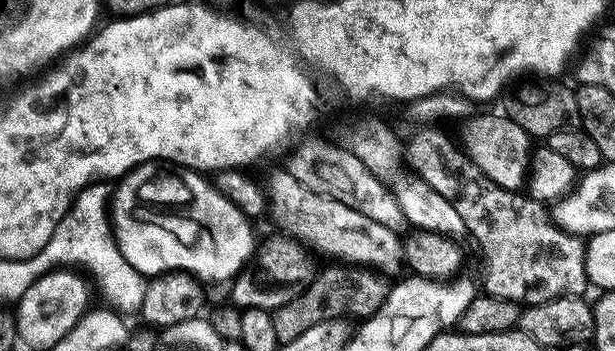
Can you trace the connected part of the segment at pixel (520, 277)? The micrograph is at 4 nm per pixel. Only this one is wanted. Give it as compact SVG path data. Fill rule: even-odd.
M517 197L509 211L493 223L489 243L479 248L485 258L484 294L522 305L546 303L562 295L584 296L585 243L553 222L546 204Z

